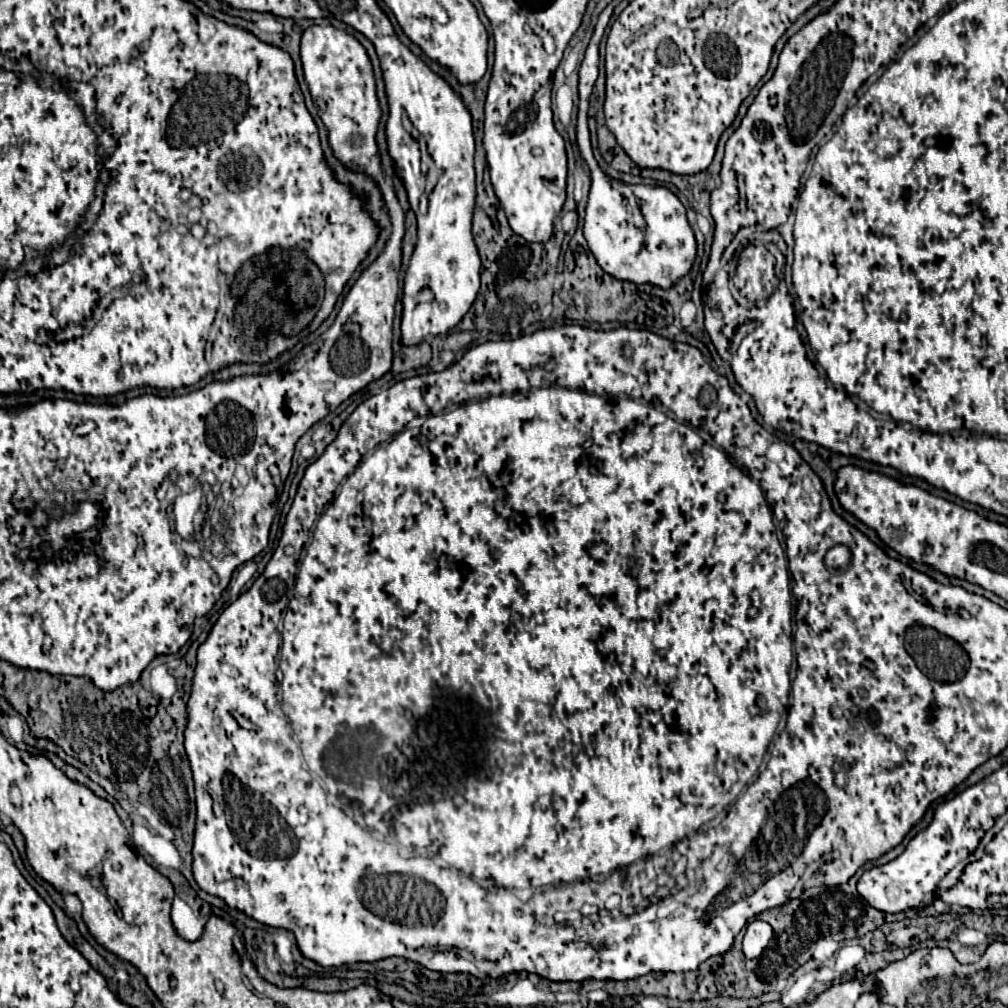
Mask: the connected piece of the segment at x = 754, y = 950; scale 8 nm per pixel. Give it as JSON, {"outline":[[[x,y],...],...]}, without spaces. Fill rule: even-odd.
{"outline":[[[754,920],[748,924],[748,930],[744,934],[744,954],[746,958],[758,958],[764,948],[770,944],[774,936],[774,930],[768,922],[762,922],[762,920]]]}

